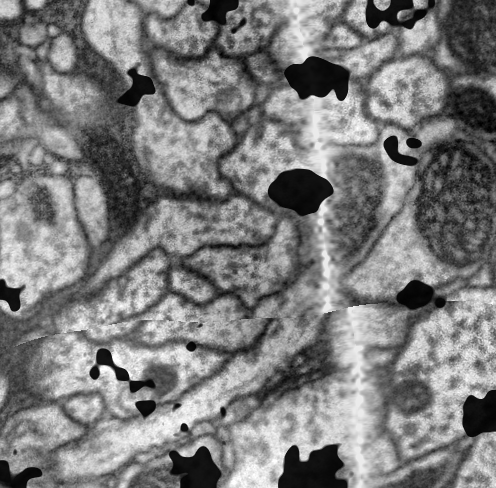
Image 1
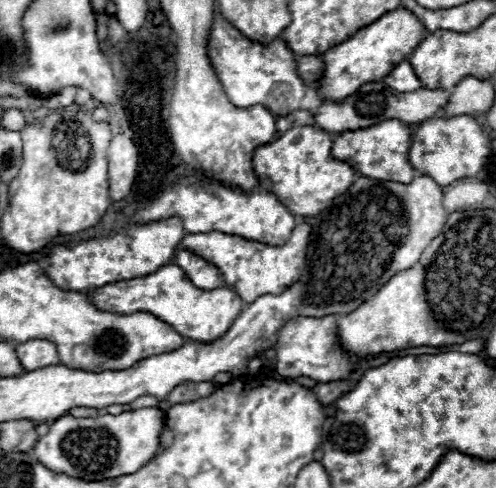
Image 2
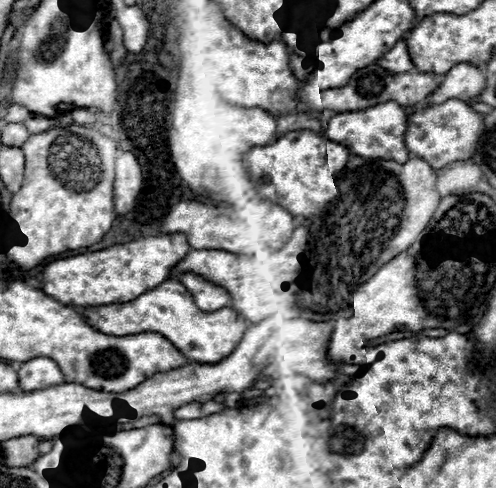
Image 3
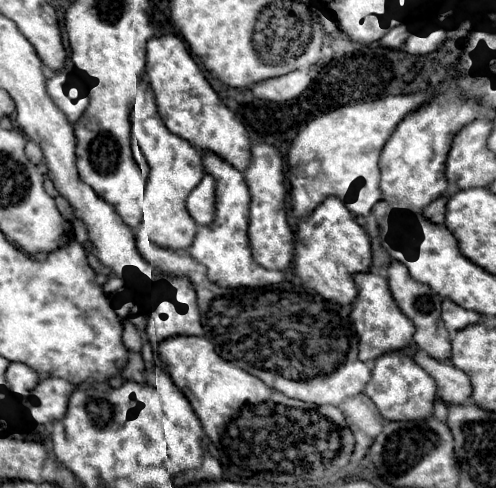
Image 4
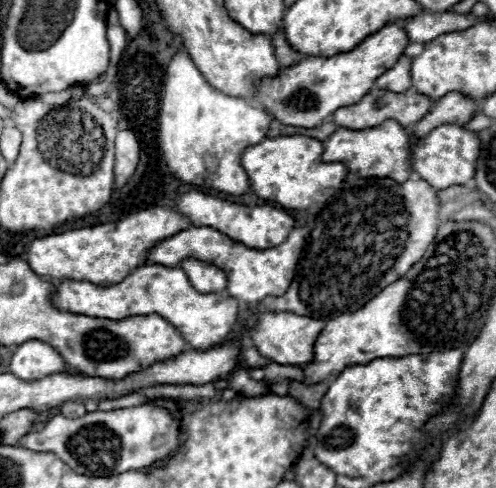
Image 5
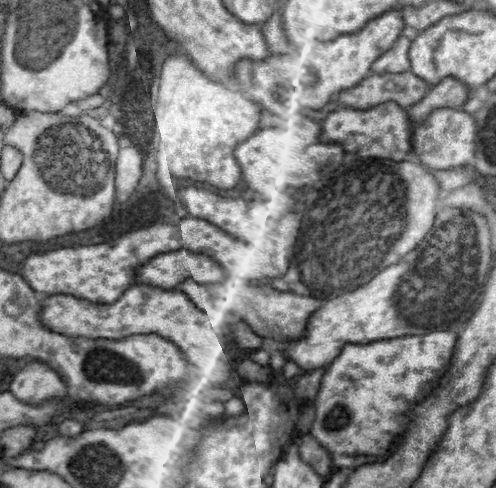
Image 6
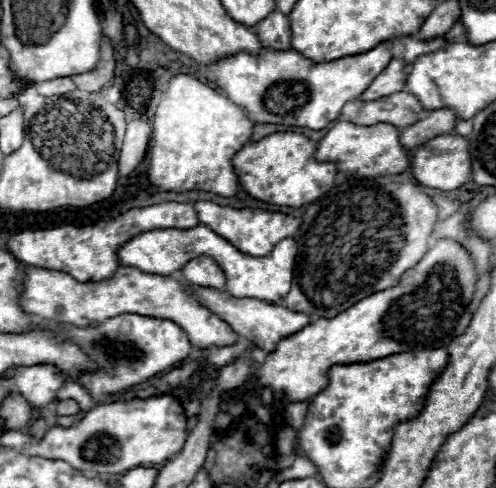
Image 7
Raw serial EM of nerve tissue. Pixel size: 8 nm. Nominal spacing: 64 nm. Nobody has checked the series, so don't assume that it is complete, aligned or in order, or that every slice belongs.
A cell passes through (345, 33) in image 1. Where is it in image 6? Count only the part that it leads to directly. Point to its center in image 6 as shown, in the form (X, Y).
(396, 62)

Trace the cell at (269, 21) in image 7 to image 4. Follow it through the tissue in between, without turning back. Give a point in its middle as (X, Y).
(435, 212)

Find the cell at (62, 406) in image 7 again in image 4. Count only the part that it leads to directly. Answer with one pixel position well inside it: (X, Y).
(32, 151)

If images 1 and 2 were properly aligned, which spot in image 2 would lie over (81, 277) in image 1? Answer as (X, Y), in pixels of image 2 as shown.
(93, 229)

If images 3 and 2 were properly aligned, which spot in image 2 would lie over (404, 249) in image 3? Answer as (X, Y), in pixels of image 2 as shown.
(408, 268)

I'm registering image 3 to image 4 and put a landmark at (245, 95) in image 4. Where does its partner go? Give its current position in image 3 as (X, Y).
(122, 217)

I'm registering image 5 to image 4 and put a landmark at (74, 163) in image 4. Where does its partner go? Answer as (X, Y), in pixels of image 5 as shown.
(101, 376)

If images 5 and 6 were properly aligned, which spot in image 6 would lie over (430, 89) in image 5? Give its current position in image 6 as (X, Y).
(430, 70)

